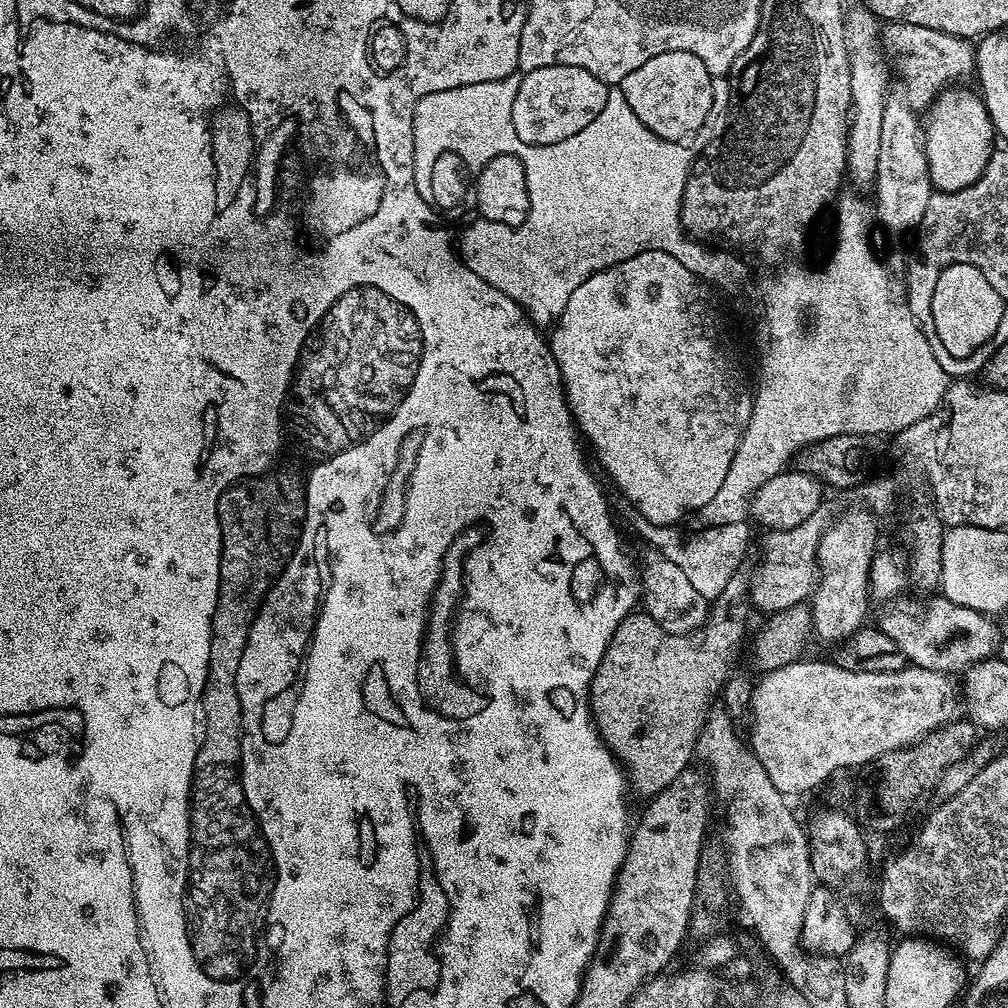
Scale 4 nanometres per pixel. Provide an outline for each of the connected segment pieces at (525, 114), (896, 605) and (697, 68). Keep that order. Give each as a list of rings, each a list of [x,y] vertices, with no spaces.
[[[548,66],[523,73],[518,80],[510,122],[517,133],[516,140],[524,148],[560,148],[565,139],[577,135],[602,112],[609,98],[610,86],[588,70],[578,66]]]
[[[936,594],[925,606],[924,612],[920,613],[900,599],[904,598],[885,599],[885,604],[877,612],[875,609],[874,624],[882,634],[886,634],[886,638],[896,643],[909,665],[922,670],[963,674],[976,663],[997,655],[1002,637],[999,623],[993,617],[966,606],[958,606],[943,594]]]
[[[670,50],[666,54],[654,54],[650,62],[626,74],[619,87],[636,117],[649,125],[658,138],[684,142],[709,123],[708,115],[714,105],[713,79],[702,58],[686,50]]]

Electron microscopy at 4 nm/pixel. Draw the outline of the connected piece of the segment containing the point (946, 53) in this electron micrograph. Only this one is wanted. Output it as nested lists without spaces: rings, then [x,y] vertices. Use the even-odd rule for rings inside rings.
[[[889,23],[882,44],[887,55],[896,59],[896,68],[908,83],[906,99],[912,111],[920,114],[932,107],[938,97],[955,80],[964,80],[973,75],[976,66],[976,50],[969,41],[954,34],[942,34],[942,30],[930,30],[930,26]]]

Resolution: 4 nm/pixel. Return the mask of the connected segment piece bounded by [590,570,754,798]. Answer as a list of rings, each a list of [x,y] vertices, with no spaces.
[[[737,570],[726,582],[725,589],[714,601],[708,623],[702,629],[704,641],[701,644],[695,644],[695,639],[662,630],[662,626],[658,626],[658,622],[654,622],[654,618],[644,610],[633,610],[610,638],[606,654],[602,654],[602,663],[592,679],[590,707],[604,744],[630,773],[633,793],[637,792],[643,798],[657,796],[693,763],[692,756],[694,760],[697,755],[696,744],[706,731],[708,717],[714,711],[712,703],[715,700],[717,703],[725,682],[730,678],[732,663],[748,632],[748,619],[754,615],[752,578],[751,571]]]

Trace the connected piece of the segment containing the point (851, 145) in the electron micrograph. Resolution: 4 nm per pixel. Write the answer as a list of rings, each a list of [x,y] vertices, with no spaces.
[[[866,16],[852,20],[849,19],[846,24],[846,39],[848,41],[848,57],[850,58],[850,88],[852,94],[852,111],[850,113],[850,125],[848,129],[848,164],[847,171],[860,184],[871,185],[876,179],[878,170],[878,153],[881,152],[882,139],[882,110],[884,109],[885,100],[889,99],[888,92],[888,70],[884,66],[885,55],[882,53],[879,43],[871,40],[877,39],[877,32],[873,31],[875,21]]]

